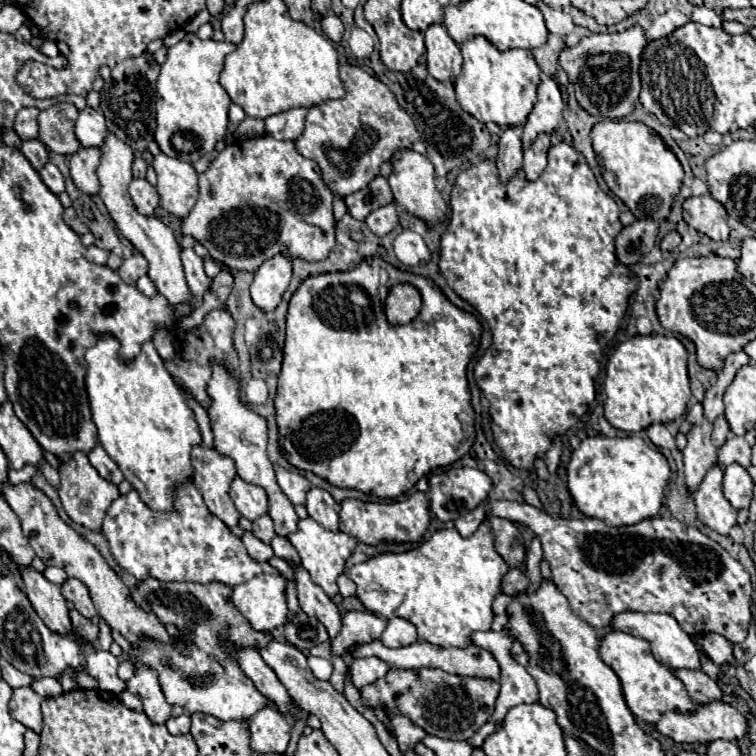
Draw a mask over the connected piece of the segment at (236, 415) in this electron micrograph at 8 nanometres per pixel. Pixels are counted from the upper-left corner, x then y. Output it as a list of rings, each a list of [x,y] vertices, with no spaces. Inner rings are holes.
[[[214,365],[212,369],[212,379],[208,381],[208,395],[212,397],[212,407],[208,409],[210,423],[212,423],[212,433],[214,433],[214,447],[220,455],[230,457],[236,463],[238,477],[244,479],[246,483],[258,485],[266,491],[268,503],[270,503],[270,517],[274,521],[276,535],[288,537],[290,533],[296,531],[298,525],[298,515],[288,501],[288,497],[280,491],[276,483],[276,475],[272,469],[270,459],[266,457],[266,443],[268,443],[268,429],[266,429],[266,419],[260,417],[258,413],[250,411],[240,399],[238,399],[238,375],[236,371],[228,371],[222,365]]]

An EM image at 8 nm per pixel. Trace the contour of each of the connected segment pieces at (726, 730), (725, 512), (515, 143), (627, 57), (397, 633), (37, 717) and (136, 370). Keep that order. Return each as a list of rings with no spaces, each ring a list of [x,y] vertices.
[[[710,703],[710,705],[700,705],[694,713],[690,715],[682,715],[682,713],[666,713],[662,715],[662,719],[658,721],[656,729],[666,735],[672,737],[676,743],[712,743],[716,739],[726,739],[726,741],[736,741],[742,739],[748,733],[748,723],[746,717],[734,709],[732,705],[726,703]]]
[[[720,465],[712,467],[702,479],[698,491],[694,493],[694,503],[698,511],[698,519],[718,531],[720,535],[728,535],[728,531],[736,525],[736,509],[728,503],[722,493],[722,469]]]
[[[510,127],[500,137],[496,167],[498,167],[498,175],[502,183],[510,183],[522,167],[520,135],[522,135],[522,127]]]
[[[640,25],[620,33],[594,33],[578,45],[566,47],[560,53],[560,67],[568,73],[574,85],[578,105],[594,117],[620,119],[628,117],[640,95],[640,55],[648,45],[648,37]]]
[[[390,619],[380,641],[386,647],[404,647],[416,641],[416,627],[406,619]]]
[[[20,687],[14,691],[10,701],[10,715],[20,721],[24,727],[40,733],[42,731],[42,713],[40,703],[44,697],[34,693],[30,687]]]
[[[102,335],[94,347],[86,349],[86,387],[100,445],[150,509],[174,511],[178,487],[194,477],[190,451],[194,445],[202,445],[194,411],[172,381],[152,341],[143,344],[142,353],[132,363],[118,357],[118,347],[114,337]]]

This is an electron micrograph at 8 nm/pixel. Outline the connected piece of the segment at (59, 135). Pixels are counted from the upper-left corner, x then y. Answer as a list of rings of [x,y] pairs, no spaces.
[[[56,103],[50,109],[40,111],[38,139],[46,145],[48,151],[60,155],[72,155],[80,149],[80,143],[74,135],[76,117],[78,117],[78,109],[70,103]]]

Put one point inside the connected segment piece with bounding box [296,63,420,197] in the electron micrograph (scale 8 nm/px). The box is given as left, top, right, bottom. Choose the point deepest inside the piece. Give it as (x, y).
(350, 138)

